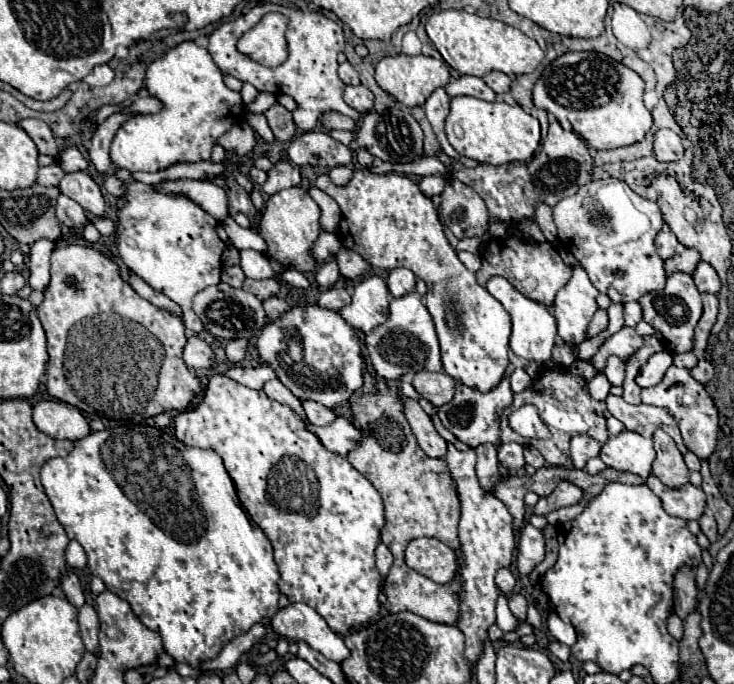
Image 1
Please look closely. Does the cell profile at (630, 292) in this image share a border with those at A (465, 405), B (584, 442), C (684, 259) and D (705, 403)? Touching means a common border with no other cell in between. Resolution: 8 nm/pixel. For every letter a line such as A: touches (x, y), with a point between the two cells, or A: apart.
A: apart
B: apart
C: touches (664, 267)
D: apart

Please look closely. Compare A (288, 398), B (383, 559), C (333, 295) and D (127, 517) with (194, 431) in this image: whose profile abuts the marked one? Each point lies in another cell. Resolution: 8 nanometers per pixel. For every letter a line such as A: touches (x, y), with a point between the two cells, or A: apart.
A: touches (283, 403)
B: touches (375, 562)
C: apart
D: touches (239, 502)

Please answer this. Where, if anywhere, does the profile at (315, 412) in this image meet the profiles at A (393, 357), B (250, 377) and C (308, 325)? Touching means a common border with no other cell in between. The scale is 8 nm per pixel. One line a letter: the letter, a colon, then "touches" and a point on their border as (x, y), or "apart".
A: apart
B: apart
C: touches (318, 402)

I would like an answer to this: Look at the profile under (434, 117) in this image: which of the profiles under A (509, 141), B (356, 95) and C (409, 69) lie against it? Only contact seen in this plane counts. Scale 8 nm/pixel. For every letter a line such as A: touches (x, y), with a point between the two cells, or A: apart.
A: touches (445, 132)
B: apart
C: touches (432, 92)

